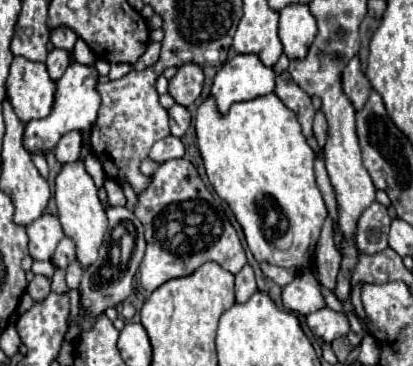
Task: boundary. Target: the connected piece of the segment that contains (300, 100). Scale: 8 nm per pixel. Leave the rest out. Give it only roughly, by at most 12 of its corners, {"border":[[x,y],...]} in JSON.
{"border":[[276,77],[276,97],[292,109],[304,137],[312,135],[314,107],[290,77]]}

